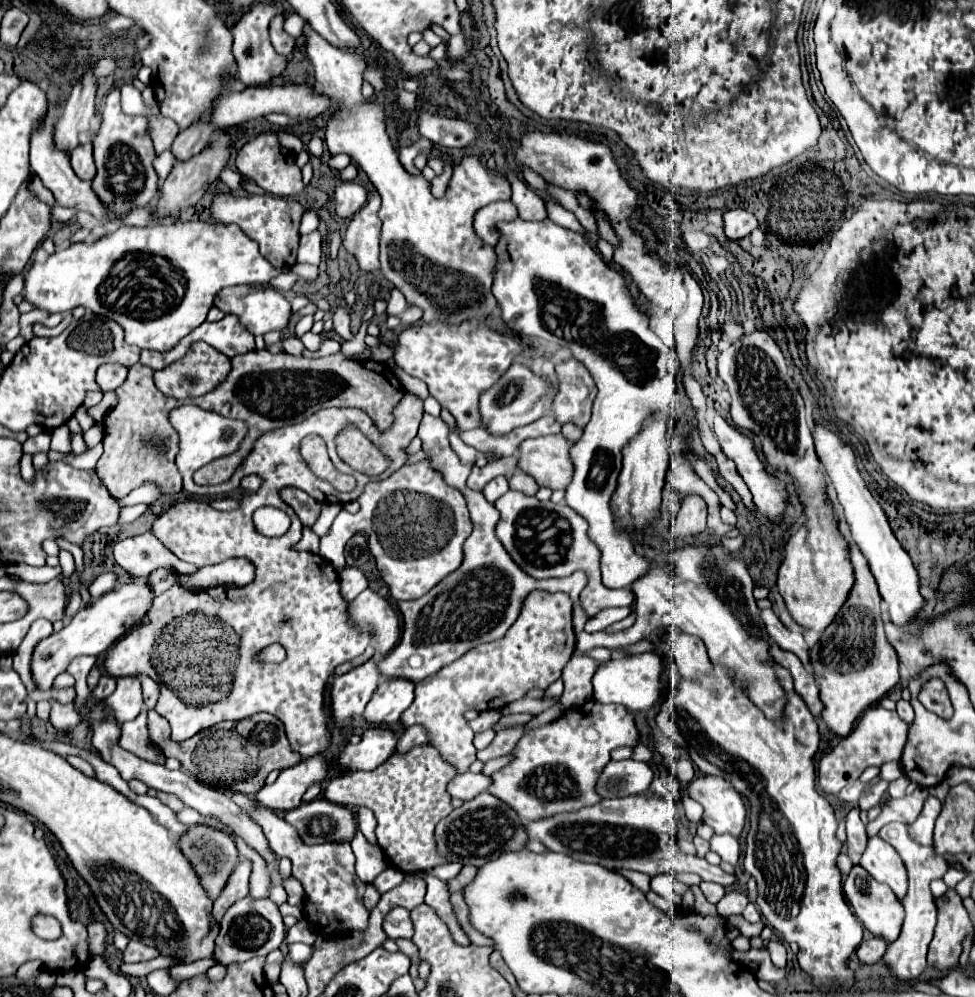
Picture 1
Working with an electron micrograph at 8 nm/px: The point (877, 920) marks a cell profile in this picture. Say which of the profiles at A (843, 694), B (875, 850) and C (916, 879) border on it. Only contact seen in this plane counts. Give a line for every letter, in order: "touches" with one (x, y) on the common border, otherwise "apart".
A: apart
B: touches (879, 881)
C: touches (902, 922)

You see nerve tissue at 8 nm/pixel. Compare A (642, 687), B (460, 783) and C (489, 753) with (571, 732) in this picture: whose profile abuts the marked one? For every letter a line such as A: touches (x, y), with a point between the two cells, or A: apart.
A: touches (613, 704)
B: touches (491, 782)
C: touches (515, 743)

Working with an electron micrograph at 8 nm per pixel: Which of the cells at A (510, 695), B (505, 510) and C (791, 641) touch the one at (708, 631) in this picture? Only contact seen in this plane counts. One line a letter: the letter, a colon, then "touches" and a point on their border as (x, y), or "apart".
A: touches (574, 641)
B: touches (632, 595)
C: touches (764, 625)

